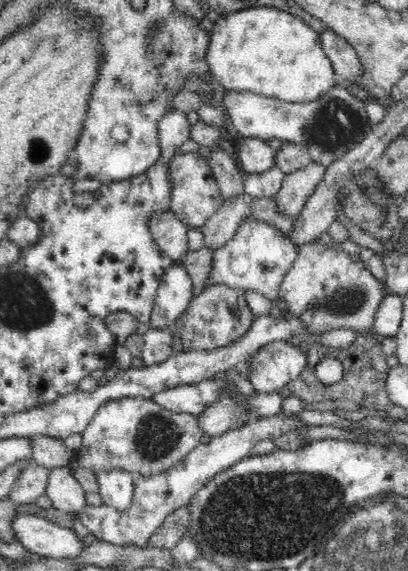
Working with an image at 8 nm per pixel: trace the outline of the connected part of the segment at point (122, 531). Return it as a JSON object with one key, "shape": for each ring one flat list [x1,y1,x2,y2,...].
{"shape":[[279,412,243,424,238,428,229,429,224,434,206,439,170,471,156,476,137,475,132,506,126,512,120,512,118,509,104,504,100,506,86,505,79,510,79,519,86,526,88,532,95,536,95,540,106,541,118,546,144,547,157,530,163,526,166,518,178,508,189,504,197,490,214,478,214,475,224,472,226,468,230,468,236,462,240,462,239,460,248,457,252,448,260,440,274,438,274,436,286,434,290,430,296,430,302,423,298,417,284,417]]}

